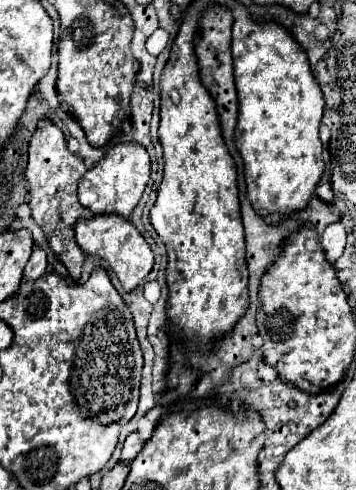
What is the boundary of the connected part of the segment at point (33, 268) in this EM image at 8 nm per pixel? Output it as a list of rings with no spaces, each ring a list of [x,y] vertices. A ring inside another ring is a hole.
[[[34,247],[26,267],[24,267],[24,279],[26,281],[36,281],[46,273],[46,253],[40,247]]]

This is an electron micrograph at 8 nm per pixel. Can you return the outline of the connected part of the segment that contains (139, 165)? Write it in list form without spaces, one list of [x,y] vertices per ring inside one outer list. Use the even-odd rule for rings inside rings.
[[[122,143],[108,151],[108,155],[98,161],[78,183],[78,199],[84,207],[88,207],[94,215],[118,215],[128,219],[138,205],[146,185],[150,179],[150,157],[146,149],[138,143]]]

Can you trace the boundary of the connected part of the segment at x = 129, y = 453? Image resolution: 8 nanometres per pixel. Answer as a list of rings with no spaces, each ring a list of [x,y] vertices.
[[[134,431],[134,433],[130,433],[128,437],[126,437],[126,441],[124,441],[124,449],[122,449],[122,455],[120,455],[120,459],[122,461],[132,461],[136,455],[138,455],[138,451],[142,449],[142,439],[140,439],[140,435],[138,435],[138,431]]]

